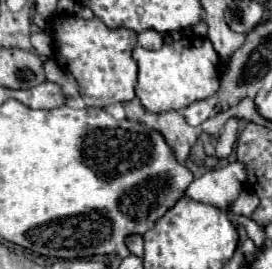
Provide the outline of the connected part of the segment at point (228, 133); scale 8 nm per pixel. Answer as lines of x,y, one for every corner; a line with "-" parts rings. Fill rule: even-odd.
229,119
221,131
221,137
219,137
219,143
217,143
217,159
227,159
233,151
233,145
237,141
237,125
239,121
237,119

